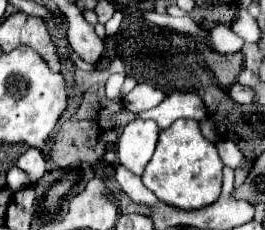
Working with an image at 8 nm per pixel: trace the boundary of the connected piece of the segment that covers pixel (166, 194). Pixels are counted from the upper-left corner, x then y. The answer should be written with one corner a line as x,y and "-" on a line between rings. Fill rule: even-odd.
177,120
175,124
171,124
167,130
161,130
159,134
159,142
155,148
155,154
151,158
151,162
147,164
145,172
143,172
143,184
165,204
175,206
179,210
197,210
203,206
213,204
219,194
221,194
221,182
223,182
223,162
217,154
217,148
213,142
209,142
201,130
199,124
195,120

